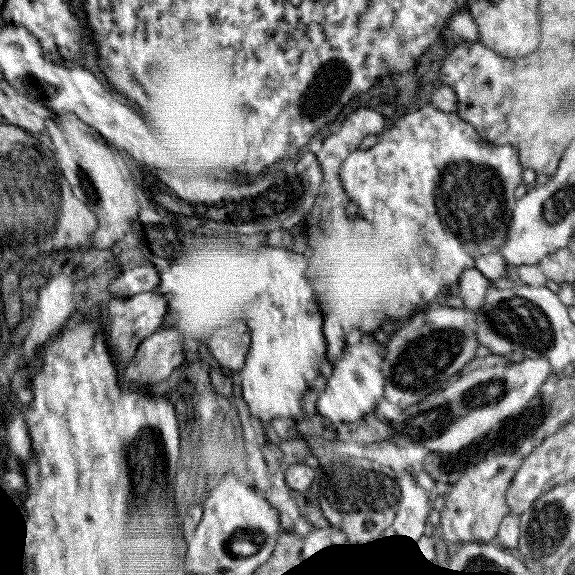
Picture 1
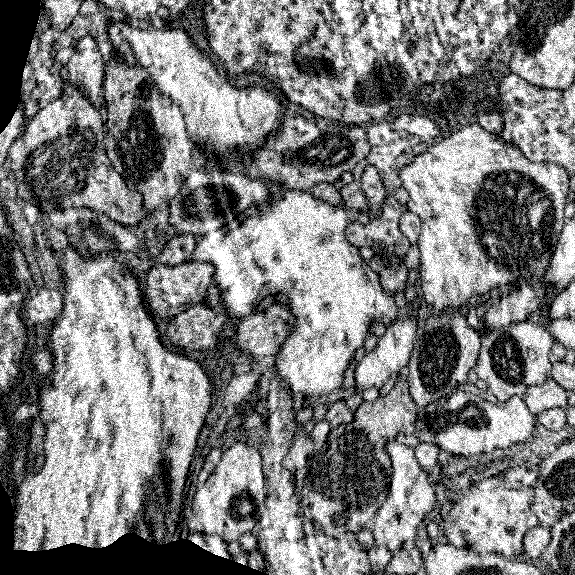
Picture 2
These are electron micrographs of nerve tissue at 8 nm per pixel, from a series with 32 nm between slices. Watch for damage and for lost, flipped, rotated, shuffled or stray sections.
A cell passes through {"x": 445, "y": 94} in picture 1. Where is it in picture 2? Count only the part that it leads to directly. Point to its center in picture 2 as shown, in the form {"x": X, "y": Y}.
{"x": 493, "y": 122}

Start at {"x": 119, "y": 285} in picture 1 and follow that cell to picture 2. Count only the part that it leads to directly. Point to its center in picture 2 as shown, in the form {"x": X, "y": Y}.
{"x": 179, "y": 252}

